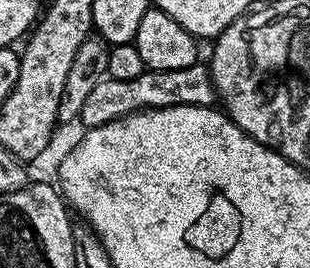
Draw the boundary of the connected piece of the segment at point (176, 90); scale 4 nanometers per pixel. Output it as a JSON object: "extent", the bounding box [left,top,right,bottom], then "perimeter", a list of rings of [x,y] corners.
{"extent":[78,64,217,130],"perimeter":[[[196,64],[189,68],[173,68],[172,70],[144,69],[137,80],[113,80],[102,78],[89,92],[85,104],[81,104],[78,125],[92,130],[101,124],[109,124],[126,114],[136,114],[139,110],[156,110],[170,106],[215,106],[217,95],[211,79],[211,71],[206,65]]]}

